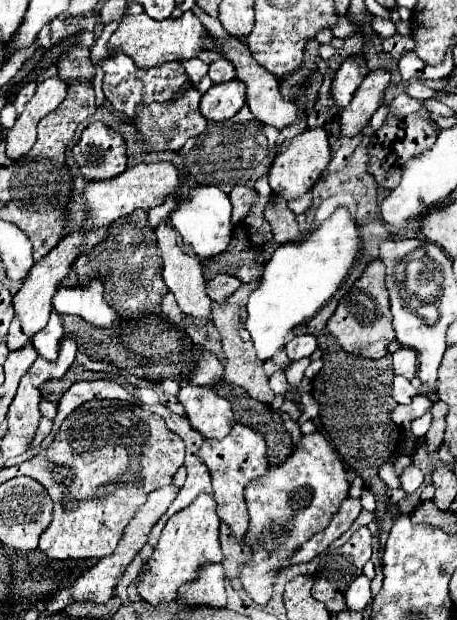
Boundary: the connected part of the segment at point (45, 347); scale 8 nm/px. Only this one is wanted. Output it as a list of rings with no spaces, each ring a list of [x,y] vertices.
[[[52,311],[50,315],[50,321],[48,325],[36,333],[32,337],[32,343],[34,343],[34,349],[40,357],[48,359],[48,361],[56,361],[58,359],[58,351],[60,351],[60,341],[62,341],[62,319],[60,319],[60,313]]]

